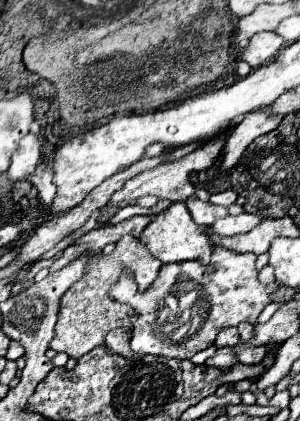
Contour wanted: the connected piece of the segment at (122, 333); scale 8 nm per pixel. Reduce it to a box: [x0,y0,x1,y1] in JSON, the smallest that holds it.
[105,326,143,357]

